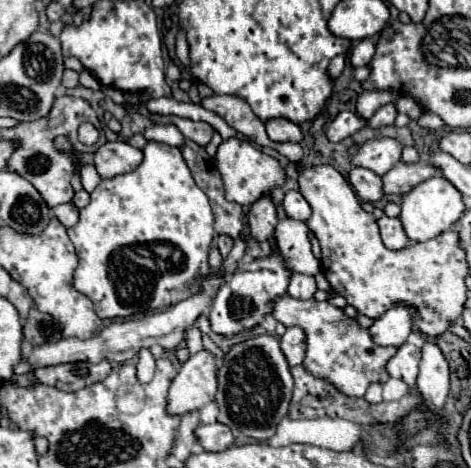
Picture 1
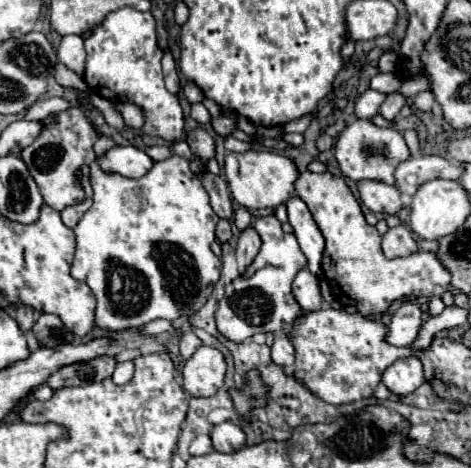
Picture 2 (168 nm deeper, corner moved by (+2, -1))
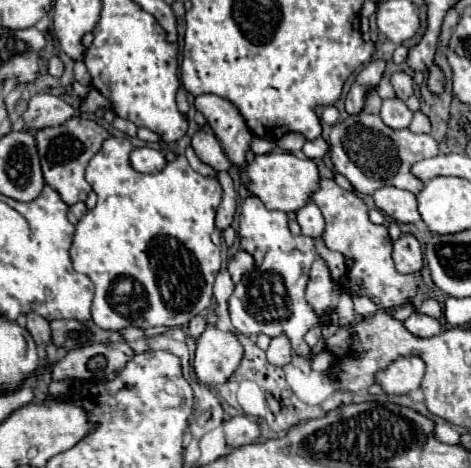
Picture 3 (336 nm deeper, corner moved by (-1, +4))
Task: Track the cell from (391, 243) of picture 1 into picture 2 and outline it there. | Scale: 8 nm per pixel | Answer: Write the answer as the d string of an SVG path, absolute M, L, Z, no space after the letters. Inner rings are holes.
M398 225L386 231L386 235L382 237L382 251L388 259L396 259L396 257L408 257L412 251L416 251L416 243L412 239L412 233L408 229L408 225Z

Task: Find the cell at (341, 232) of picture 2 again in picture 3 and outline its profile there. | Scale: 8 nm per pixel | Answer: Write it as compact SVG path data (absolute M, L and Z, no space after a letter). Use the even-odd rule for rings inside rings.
M321 180L321 186L311 196L311 200L319 206L327 224L323 232L325 246L329 250L341 252L347 260L353 260L353 268L345 272L345 276L341 278L341 286L345 286L353 296L371 298L383 310L395 310L415 296L419 274L399 274L395 270L387 228L369 222L367 206L355 192L343 190L333 180Z

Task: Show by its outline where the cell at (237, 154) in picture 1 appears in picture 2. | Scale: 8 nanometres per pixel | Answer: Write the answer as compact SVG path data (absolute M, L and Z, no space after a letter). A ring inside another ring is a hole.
M254 149L246 153L228 153L224 161L224 173L232 199L246 209L266 209L286 203L298 177L298 169L288 157L272 151L254 151Z

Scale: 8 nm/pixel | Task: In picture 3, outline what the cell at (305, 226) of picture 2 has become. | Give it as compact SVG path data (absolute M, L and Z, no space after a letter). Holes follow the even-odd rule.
M309 202L307 206L303 206L303 210L297 212L297 222L299 222L303 234L309 238L319 238L325 230L323 214L313 202Z

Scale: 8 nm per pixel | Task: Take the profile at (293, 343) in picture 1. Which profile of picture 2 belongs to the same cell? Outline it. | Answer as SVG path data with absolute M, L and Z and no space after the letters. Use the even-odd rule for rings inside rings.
M278 333L276 339L274 339L274 345L272 345L272 361L276 365L282 365L282 367L290 367L294 365L294 357L296 351L294 351L294 345L292 341L288 339L286 333Z

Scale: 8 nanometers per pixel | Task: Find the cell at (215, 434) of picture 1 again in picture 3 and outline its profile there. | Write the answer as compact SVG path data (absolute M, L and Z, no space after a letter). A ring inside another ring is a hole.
M241 414L241 416L233 416L231 420L223 422L223 432L225 432L227 444L233 448L239 448L259 438L259 424L253 418Z

